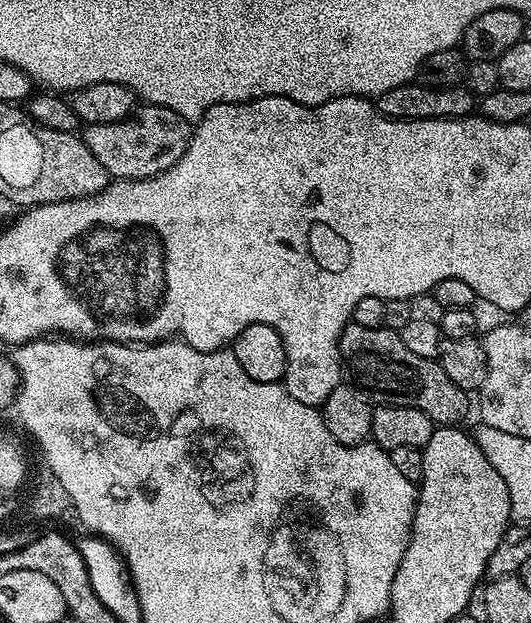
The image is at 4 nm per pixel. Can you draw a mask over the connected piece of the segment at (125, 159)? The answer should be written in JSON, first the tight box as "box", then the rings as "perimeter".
{"box":[81,103,191,180],"perimeter":[[[148,103],[135,107],[125,120],[87,124],[81,133],[82,141],[86,143],[88,150],[92,150],[96,162],[100,162],[100,166],[104,166],[104,170],[111,178],[120,180],[149,180],[151,176],[168,170],[176,162],[180,162],[180,158],[186,153],[186,149],[190,146],[191,135],[191,121],[176,114],[176,110],[168,110],[159,104]]]}

